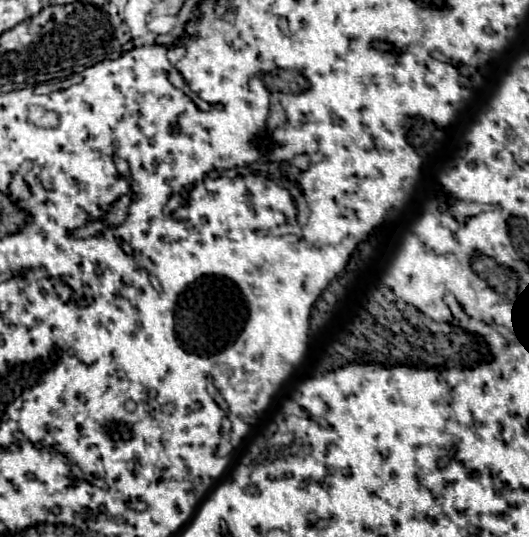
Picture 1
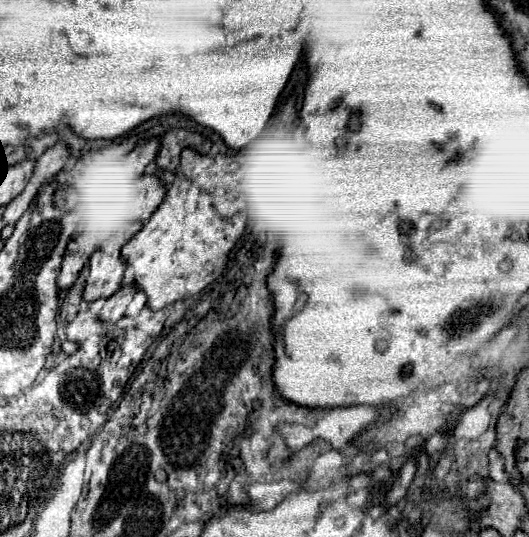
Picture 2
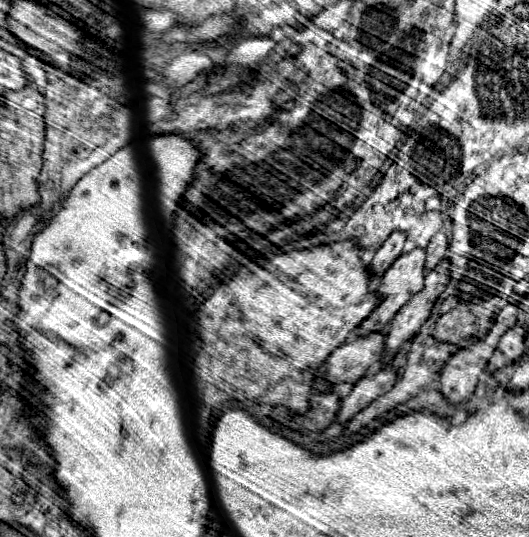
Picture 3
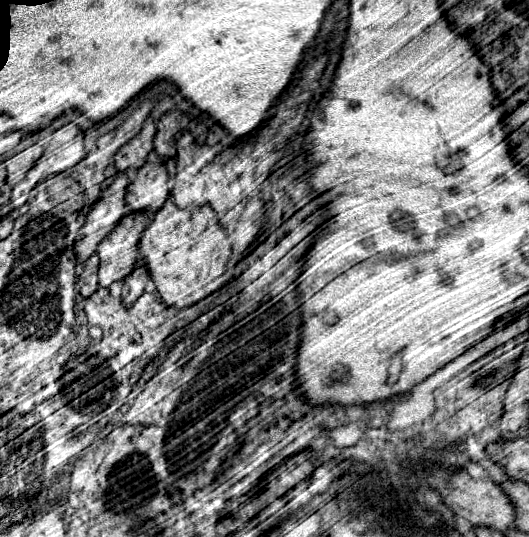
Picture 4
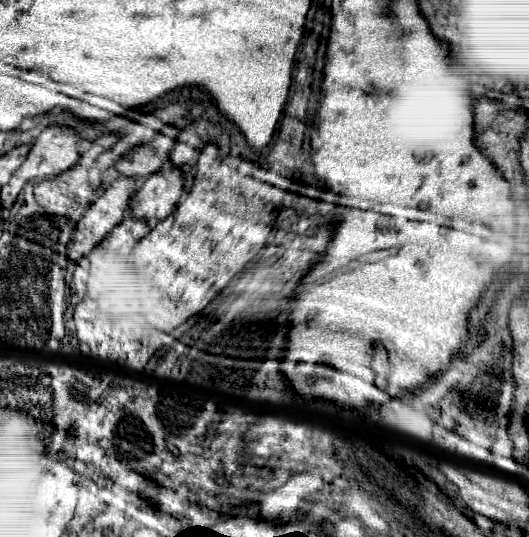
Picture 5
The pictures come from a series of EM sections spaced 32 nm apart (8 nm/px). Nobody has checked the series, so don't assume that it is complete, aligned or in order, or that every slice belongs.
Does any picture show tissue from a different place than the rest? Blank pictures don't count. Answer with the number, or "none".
1

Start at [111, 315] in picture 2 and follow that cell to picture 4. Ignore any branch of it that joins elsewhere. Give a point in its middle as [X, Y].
[135, 285]

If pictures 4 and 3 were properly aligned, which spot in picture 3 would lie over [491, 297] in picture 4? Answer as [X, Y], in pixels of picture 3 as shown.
[82, 224]

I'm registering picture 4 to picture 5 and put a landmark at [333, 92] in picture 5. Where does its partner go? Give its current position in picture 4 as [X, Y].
[350, 88]

